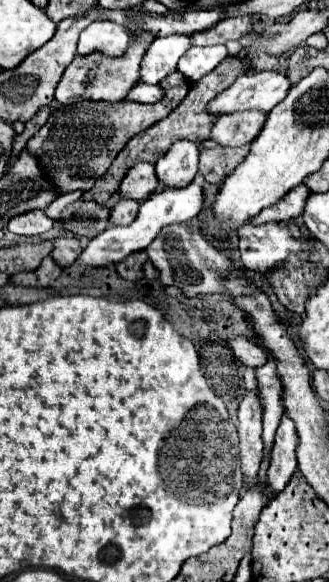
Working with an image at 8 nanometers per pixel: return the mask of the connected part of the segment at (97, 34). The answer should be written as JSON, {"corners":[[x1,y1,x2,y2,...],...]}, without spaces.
{"corners":[[111,21,94,22,79,38,79,54,101,50,103,54,123,54,127,46,127,32]]}

